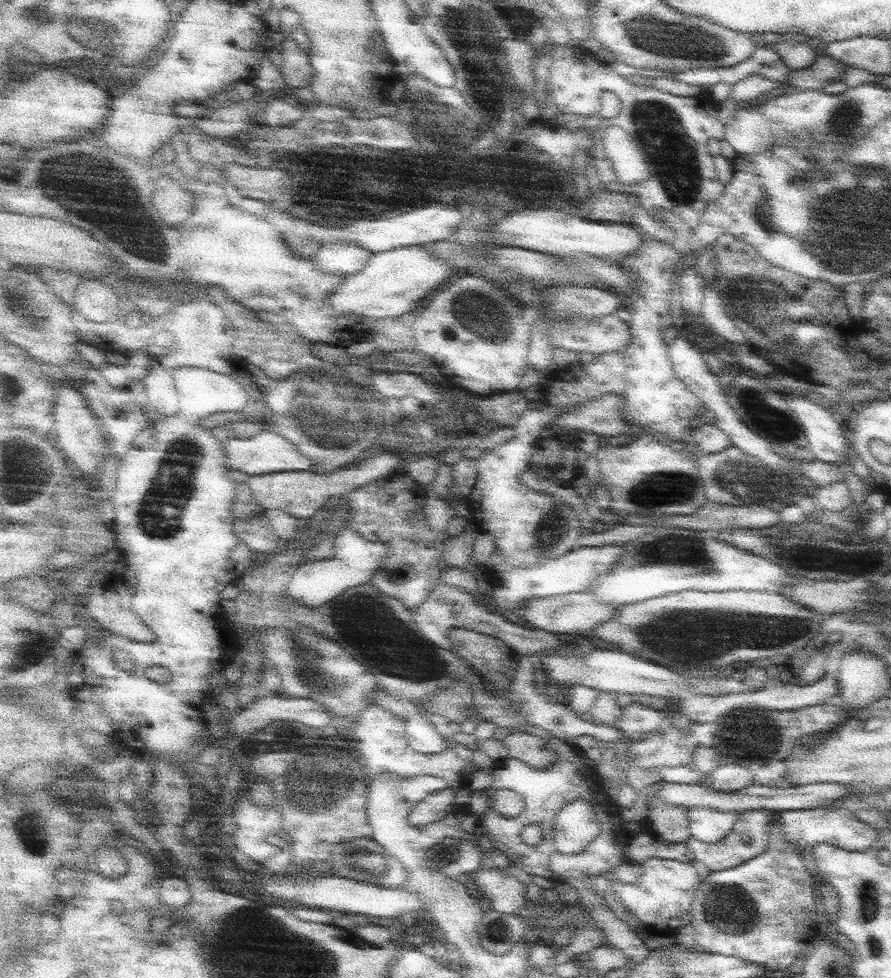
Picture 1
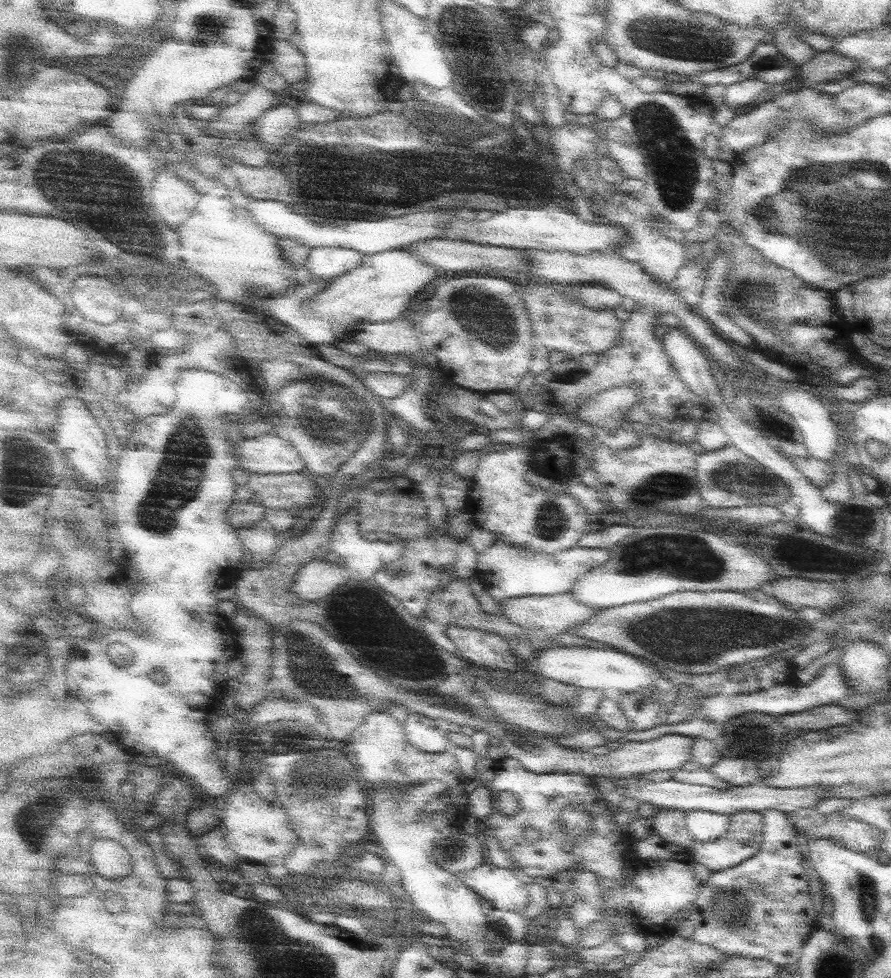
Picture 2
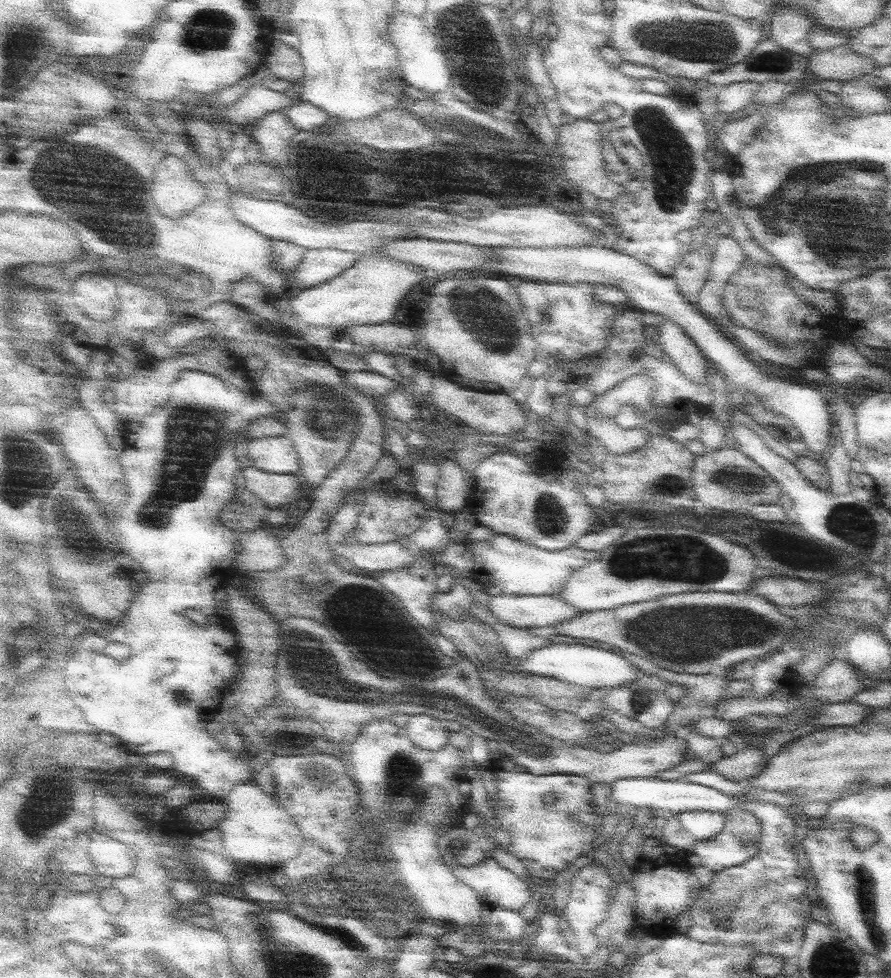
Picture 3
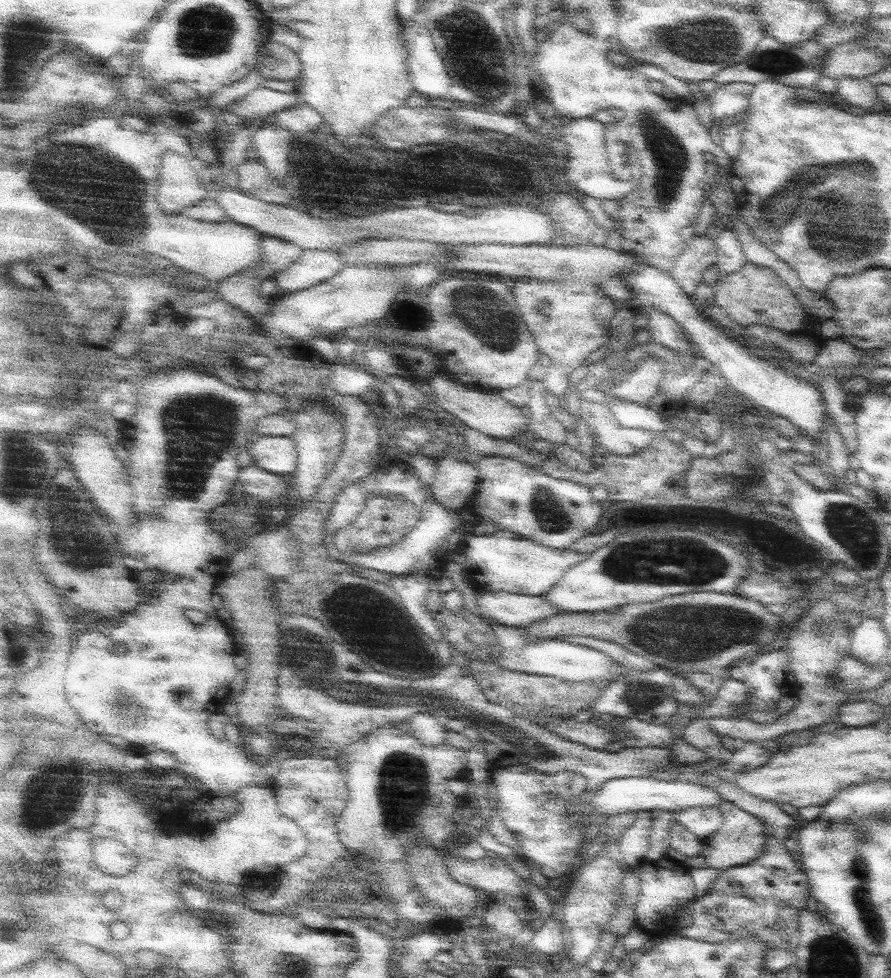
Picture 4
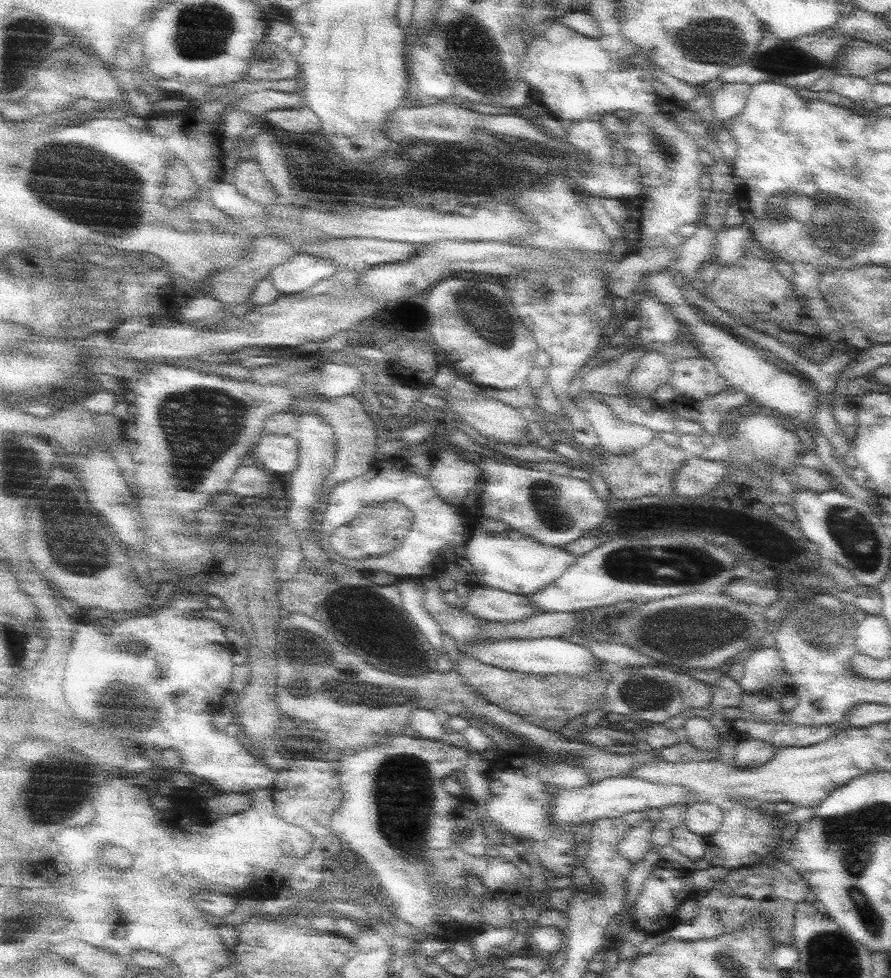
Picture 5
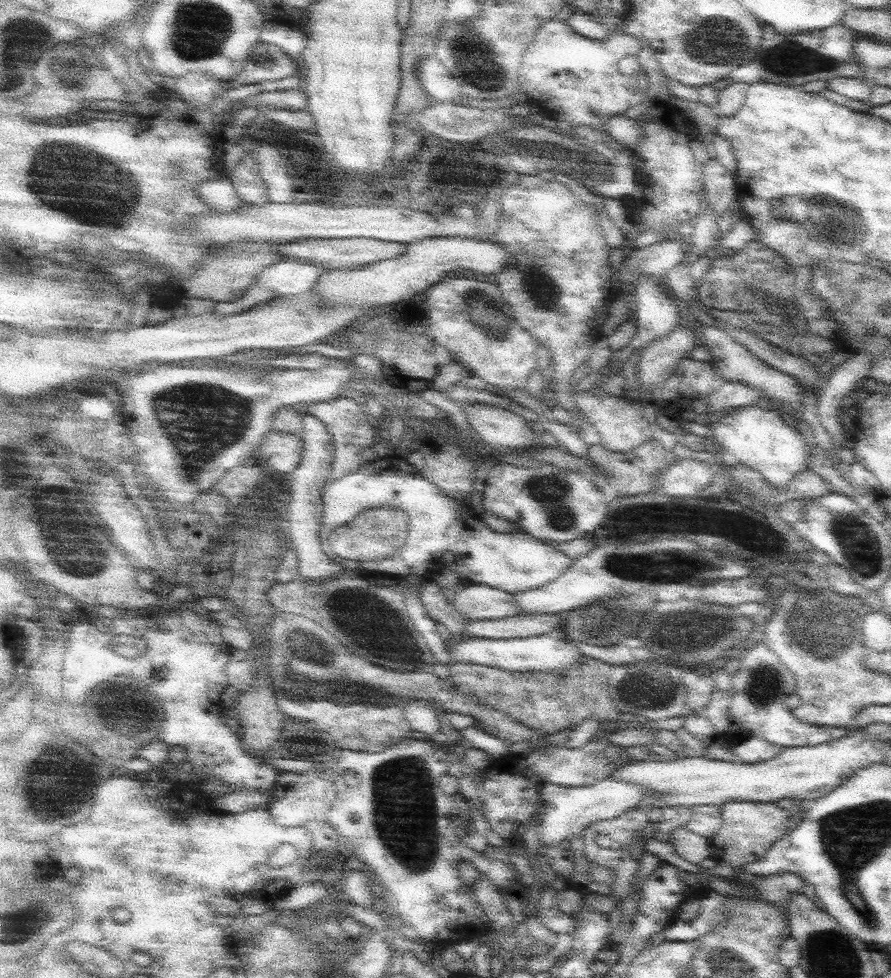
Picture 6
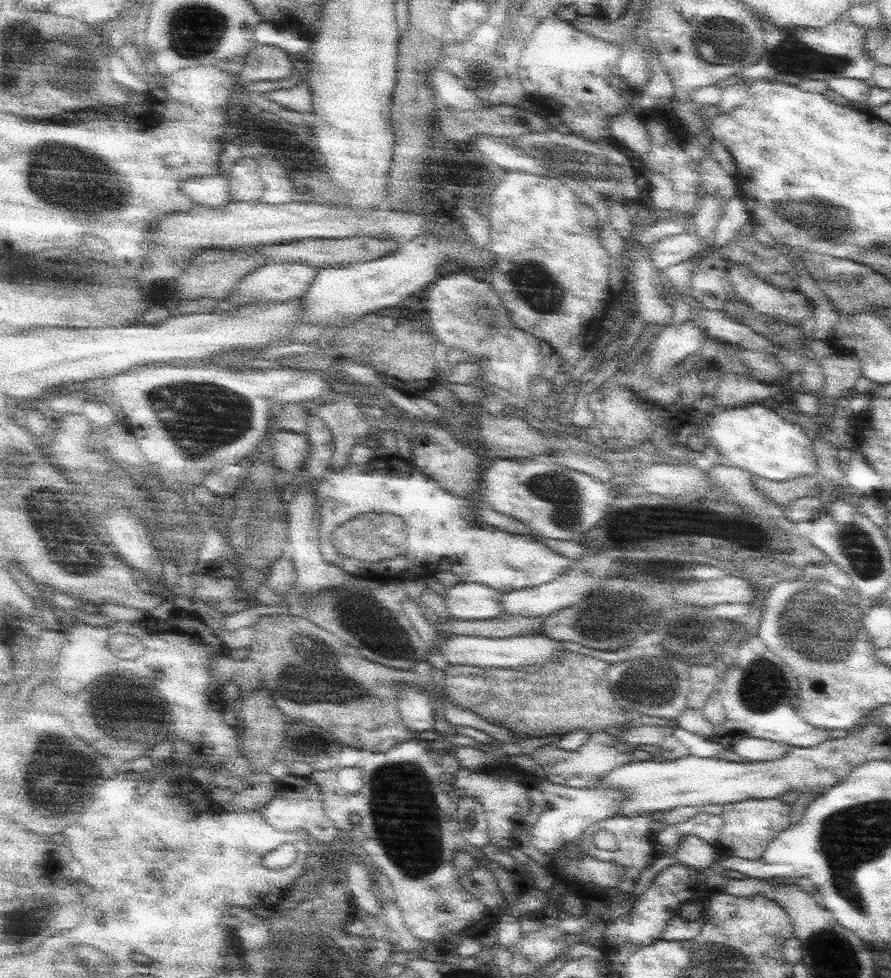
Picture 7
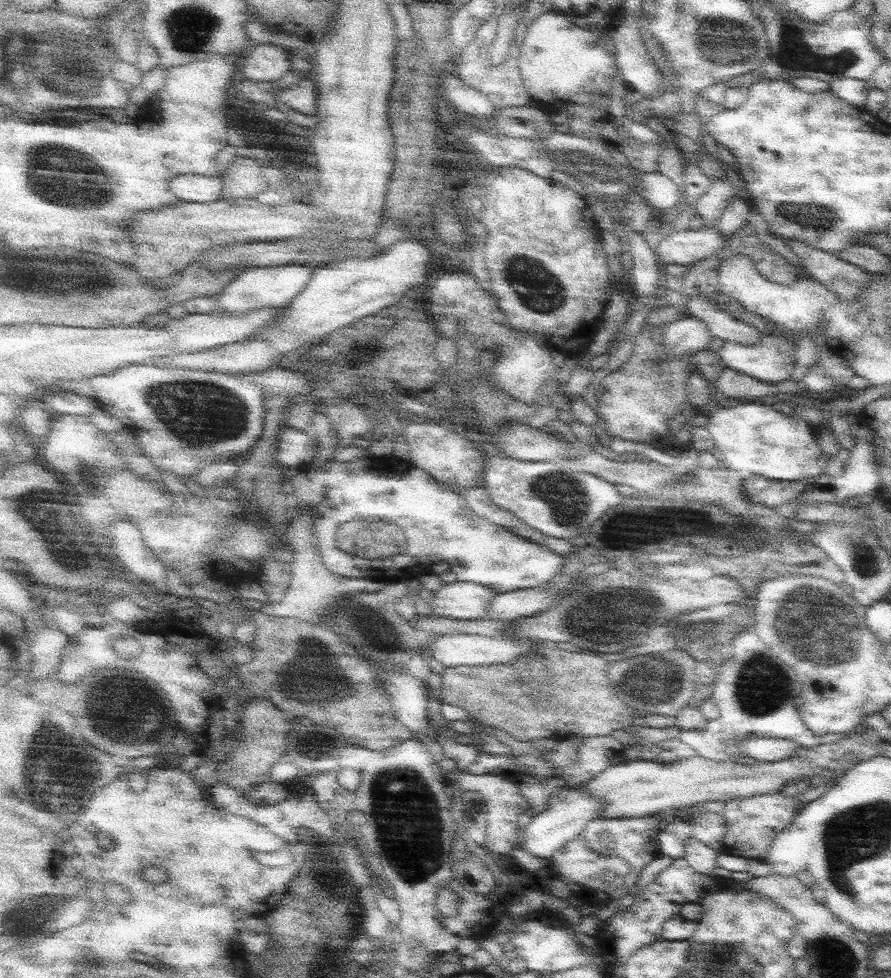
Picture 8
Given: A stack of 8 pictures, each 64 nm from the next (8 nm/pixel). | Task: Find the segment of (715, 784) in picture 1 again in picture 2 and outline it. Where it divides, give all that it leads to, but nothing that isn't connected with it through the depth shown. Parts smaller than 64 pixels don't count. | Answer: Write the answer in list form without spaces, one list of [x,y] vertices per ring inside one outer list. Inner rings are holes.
[[[750,755],[734,758],[731,756],[723,759],[712,766],[711,771],[714,775],[728,781],[732,787],[742,787],[752,783],[762,783],[763,779],[758,772],[760,762]]]

